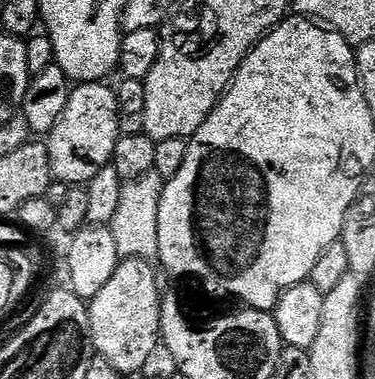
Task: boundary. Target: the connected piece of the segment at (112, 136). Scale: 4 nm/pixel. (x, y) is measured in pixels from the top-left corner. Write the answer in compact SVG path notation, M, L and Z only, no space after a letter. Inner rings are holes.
M81 82L73 89L72 94L66 100L66 108L62 116L58 116L58 124L46 135L46 145L50 156L50 168L53 179L57 183L72 182L68 184L86 184L103 166L111 163L114 156L114 148L122 137L120 130L120 102L116 99L114 91L104 82Z

